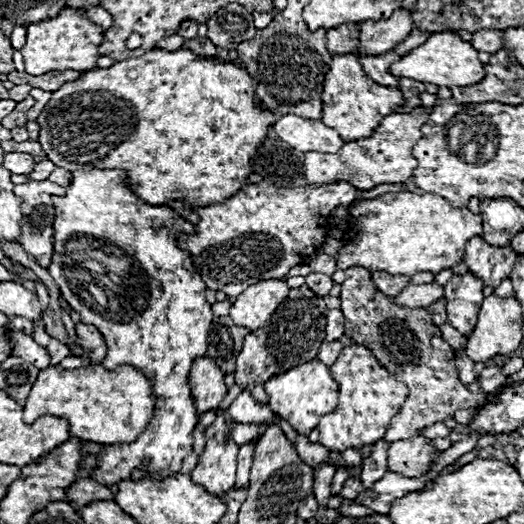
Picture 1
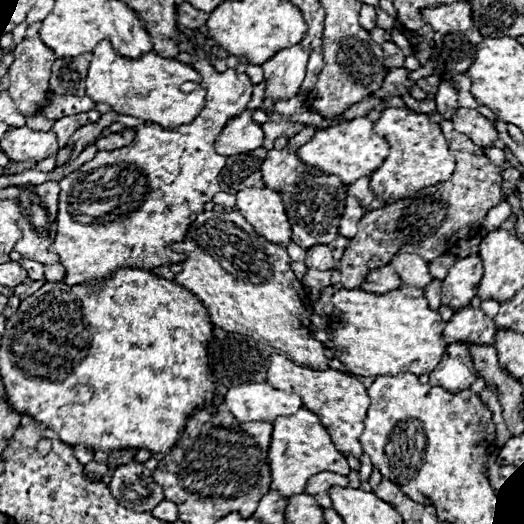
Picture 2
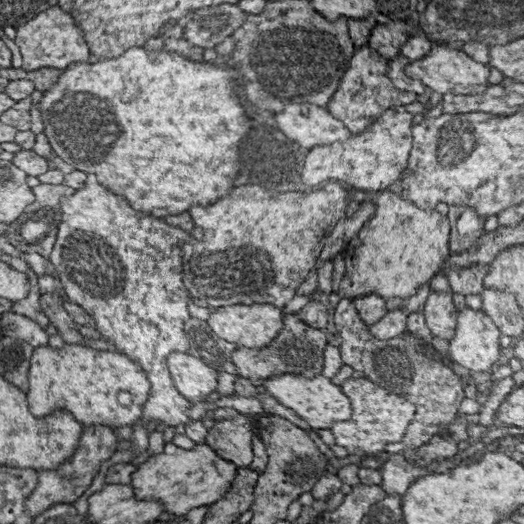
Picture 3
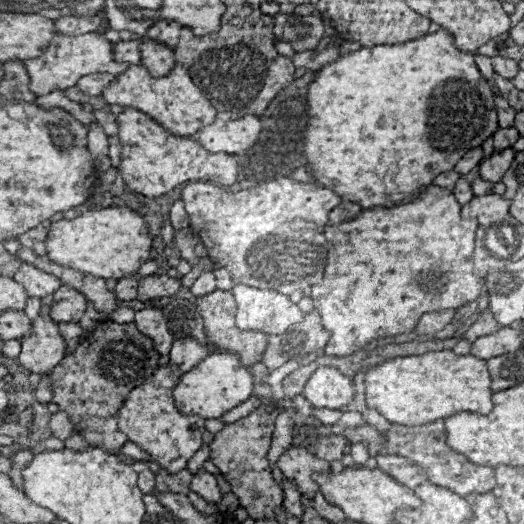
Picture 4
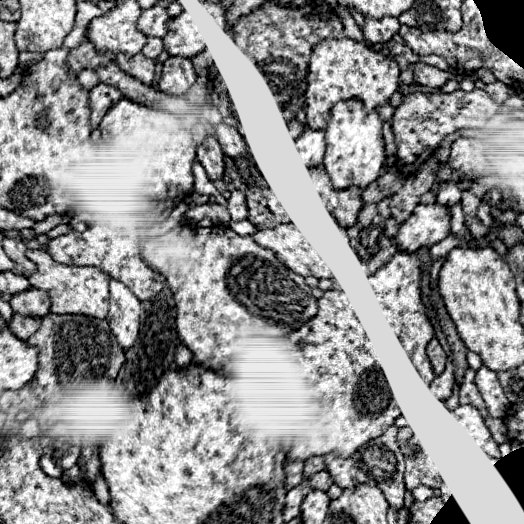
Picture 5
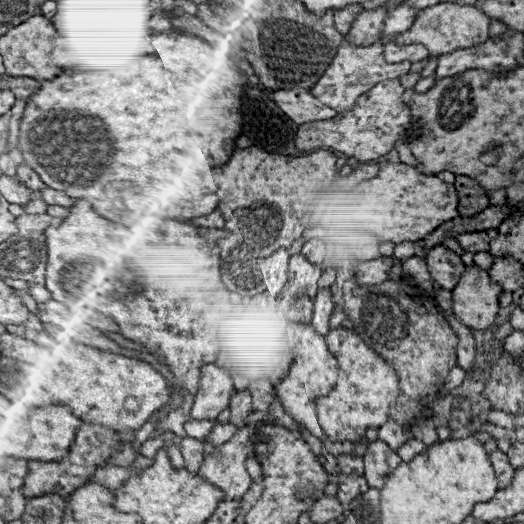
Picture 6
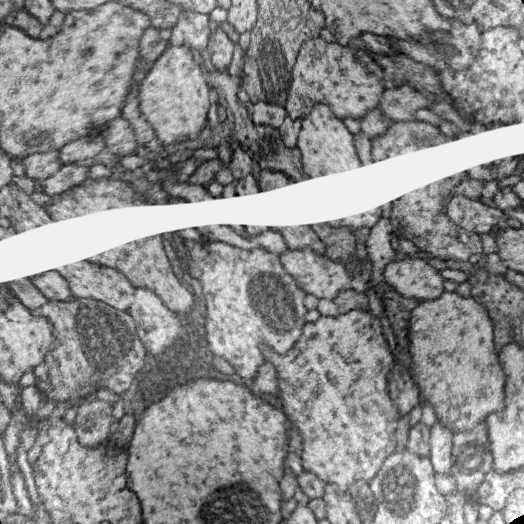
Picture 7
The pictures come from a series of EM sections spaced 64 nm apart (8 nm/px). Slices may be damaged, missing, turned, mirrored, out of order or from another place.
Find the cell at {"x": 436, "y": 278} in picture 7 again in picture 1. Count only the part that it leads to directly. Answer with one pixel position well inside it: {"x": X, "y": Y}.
{"x": 210, "y": 390}

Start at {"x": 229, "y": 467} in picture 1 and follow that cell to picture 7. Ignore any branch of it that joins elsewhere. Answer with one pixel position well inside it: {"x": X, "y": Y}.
{"x": 467, "y": 211}

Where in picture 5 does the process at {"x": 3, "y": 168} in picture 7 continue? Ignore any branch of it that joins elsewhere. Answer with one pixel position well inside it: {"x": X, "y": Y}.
{"x": 15, "y": 250}

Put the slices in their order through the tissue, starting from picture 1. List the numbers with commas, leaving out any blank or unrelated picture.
1, 2, 3, 6, 5, 4, 7

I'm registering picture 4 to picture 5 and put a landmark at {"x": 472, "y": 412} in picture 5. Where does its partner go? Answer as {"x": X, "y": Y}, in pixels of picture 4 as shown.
{"x": 504, "y": 315}

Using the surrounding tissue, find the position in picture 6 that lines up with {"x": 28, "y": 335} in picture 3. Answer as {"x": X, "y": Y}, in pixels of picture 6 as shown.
{"x": 26, "y": 355}

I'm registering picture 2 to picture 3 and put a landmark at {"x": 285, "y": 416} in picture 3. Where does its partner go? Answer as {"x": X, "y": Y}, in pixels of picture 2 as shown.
{"x": 326, "y": 120}

